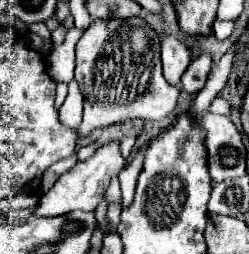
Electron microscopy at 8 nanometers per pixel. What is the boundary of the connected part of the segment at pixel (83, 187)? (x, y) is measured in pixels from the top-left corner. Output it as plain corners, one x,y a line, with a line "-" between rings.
121,139
105,143
103,147
99,147
95,151
93,157
77,163
71,171
63,173
57,179
53,189
41,197
41,203
39,203
39,209
35,211
35,215
57,217
57,215
65,215
65,213
71,213
71,211
95,211
95,207
101,203
111,179
123,171
125,163
127,161
121,155

